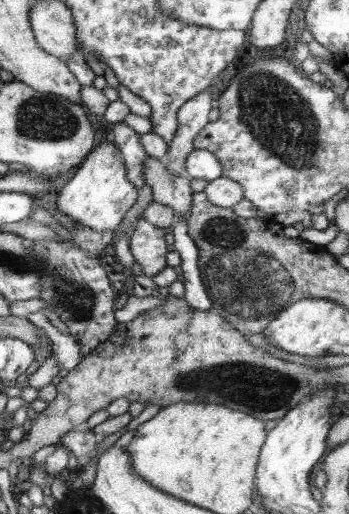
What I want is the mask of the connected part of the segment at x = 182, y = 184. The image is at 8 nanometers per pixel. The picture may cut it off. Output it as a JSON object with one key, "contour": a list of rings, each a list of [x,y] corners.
{"contour":[[[147,156],[143,162],[143,175],[145,184],[152,189],[153,201],[169,206],[174,212],[174,219],[189,219],[193,191],[191,178],[173,176],[165,168],[161,159]]]}

